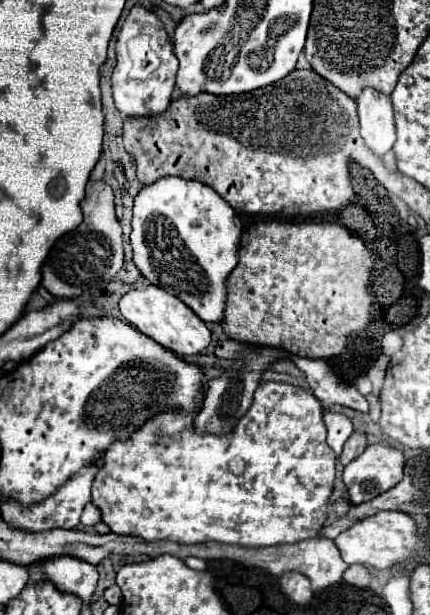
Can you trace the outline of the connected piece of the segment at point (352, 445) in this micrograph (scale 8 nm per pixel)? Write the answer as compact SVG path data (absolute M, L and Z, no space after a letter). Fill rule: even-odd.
M355 432L355 434L351 436L351 440L347 440L347 444L343 446L343 452L341 452L341 456L339 456L339 462L341 462L343 466L347 466L353 458L357 458L357 456L365 450L365 446L367 446L365 434L363 434L363 432Z

